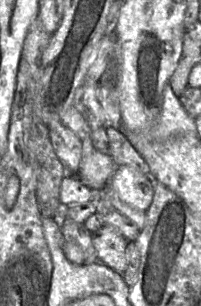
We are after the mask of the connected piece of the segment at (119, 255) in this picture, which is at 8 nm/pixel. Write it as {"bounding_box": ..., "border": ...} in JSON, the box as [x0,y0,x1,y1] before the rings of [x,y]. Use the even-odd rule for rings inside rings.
{"bounding_box":[91,225,128,275],"border":[[[110,225],[101,226],[91,238],[98,261],[122,275],[126,269],[128,240]]]}

